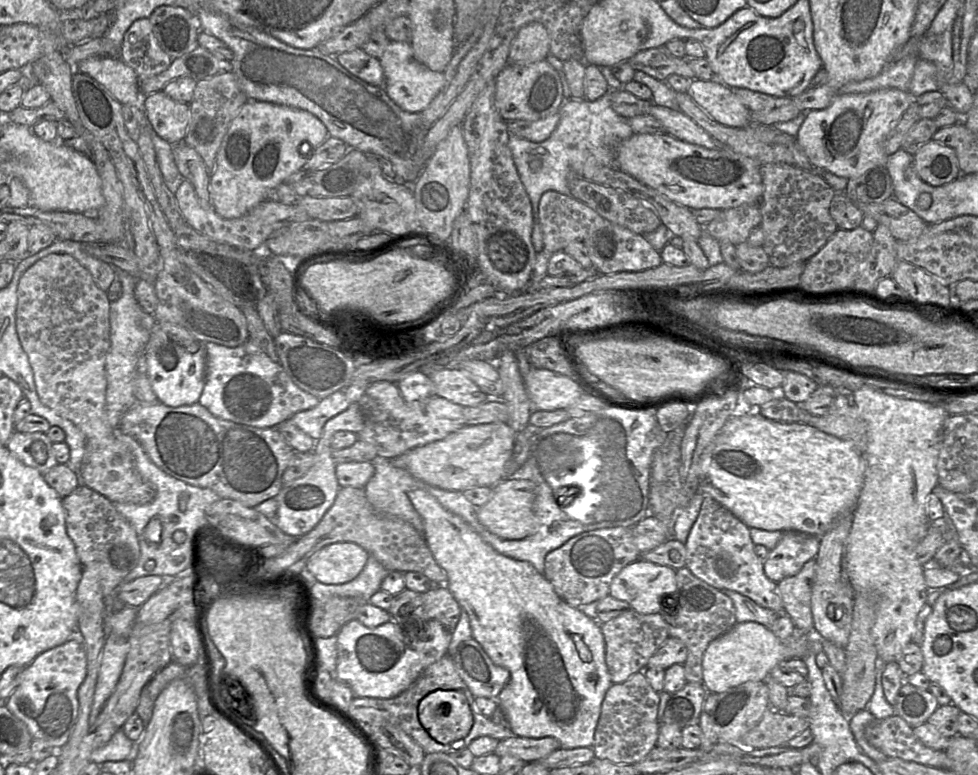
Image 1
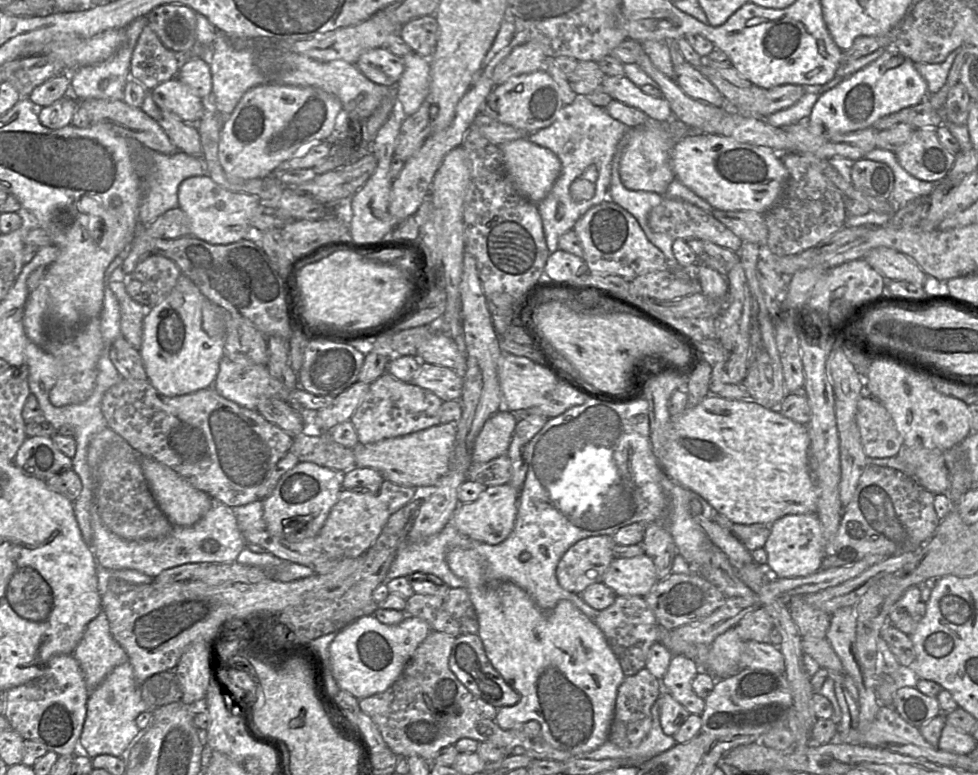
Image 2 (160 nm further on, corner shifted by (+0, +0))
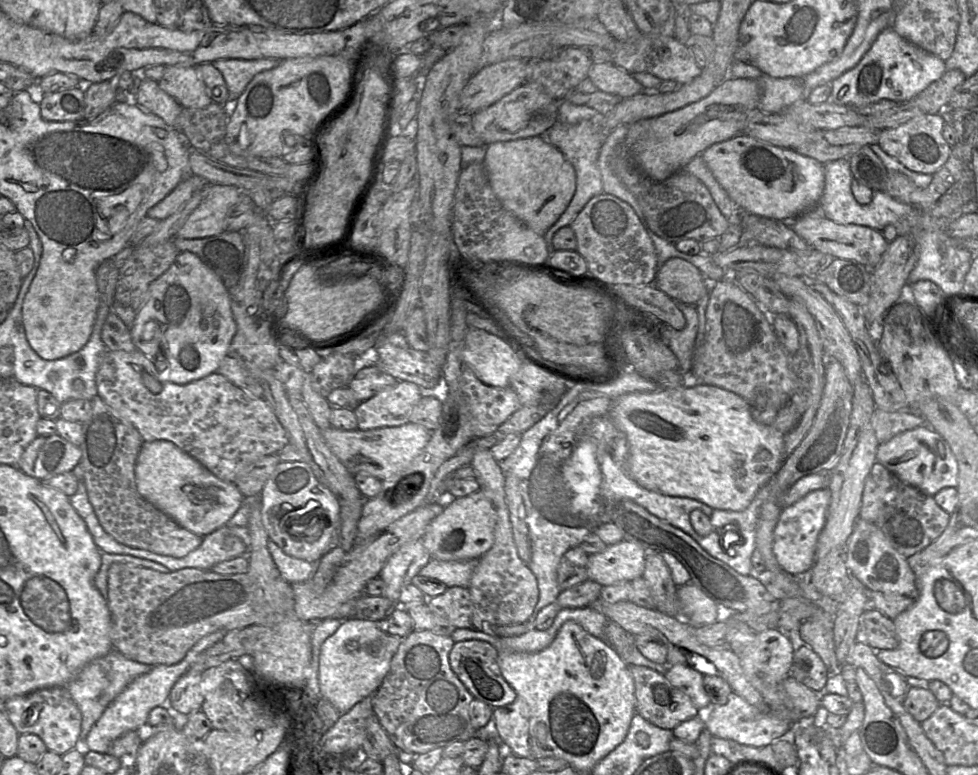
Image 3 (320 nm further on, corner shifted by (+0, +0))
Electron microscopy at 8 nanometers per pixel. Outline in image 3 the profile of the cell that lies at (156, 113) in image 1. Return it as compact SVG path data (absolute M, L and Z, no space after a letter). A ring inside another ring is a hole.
M165 66L164 75L158 84L183 108L202 109L212 103L195 67Z

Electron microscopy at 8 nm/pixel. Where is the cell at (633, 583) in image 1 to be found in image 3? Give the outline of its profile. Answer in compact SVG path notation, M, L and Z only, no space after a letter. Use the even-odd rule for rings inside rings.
M625 539L608 545L600 553L588 557L588 580L601 586L608 586L620 581L631 582L642 577L645 569L646 549Z

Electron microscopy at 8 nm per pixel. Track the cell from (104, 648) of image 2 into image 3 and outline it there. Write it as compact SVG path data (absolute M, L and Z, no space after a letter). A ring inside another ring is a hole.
M113 648L107 655L84 666L66 686L82 715L79 744L83 743L92 726L101 717L107 706L138 676L148 673L156 665L142 664L127 659Z

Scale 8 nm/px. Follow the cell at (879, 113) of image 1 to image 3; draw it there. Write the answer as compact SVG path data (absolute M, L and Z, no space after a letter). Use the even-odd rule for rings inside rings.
M887 27L877 37L860 62L835 79L831 85L829 101L853 109L890 100L909 102L946 71L945 61L902 38L893 27Z

